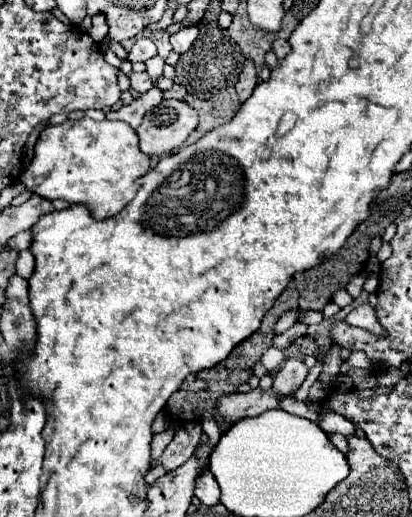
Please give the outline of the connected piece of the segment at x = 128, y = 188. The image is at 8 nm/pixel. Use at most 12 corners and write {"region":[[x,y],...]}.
{"region":[[126,122],[42,130],[20,180],[118,214],[150,170]]}

